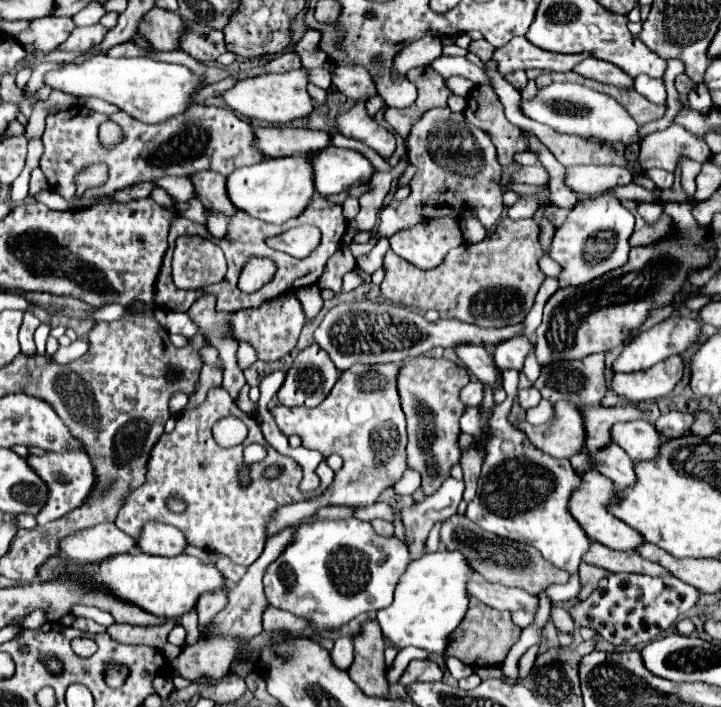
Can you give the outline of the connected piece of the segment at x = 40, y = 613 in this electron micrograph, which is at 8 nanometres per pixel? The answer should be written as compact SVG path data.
M34 609L32 613L28 613L22 621L14 621L12 625L18 625L18 627L24 627L24 629L38 629L42 627L46 621L46 613L44 609Z

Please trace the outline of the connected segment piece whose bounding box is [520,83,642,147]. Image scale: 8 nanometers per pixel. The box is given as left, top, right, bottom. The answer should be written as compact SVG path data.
M552 83L548 87L538 89L536 97L520 99L520 109L526 117L530 117L538 123L550 125L558 133L570 133L570 135L580 135L580 137L596 135L604 141L612 141L612 143L620 141L626 147L630 147L632 143L634 145L642 143L638 125L628 115L628 111L624 111L624 107L620 107L620 103L616 103L616 99L612 99L610 95L584 87L584 85Z

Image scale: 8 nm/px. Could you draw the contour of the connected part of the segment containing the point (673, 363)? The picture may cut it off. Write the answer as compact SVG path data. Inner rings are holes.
M672 355L646 371L614 373L610 387L628 403L652 401L668 395L674 389L674 385L682 379L682 373L684 361L678 355Z

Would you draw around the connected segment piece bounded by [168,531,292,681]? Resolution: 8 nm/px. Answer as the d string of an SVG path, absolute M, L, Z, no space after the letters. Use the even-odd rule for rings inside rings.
M280 531L280 535L274 535L272 539L266 541L262 555L248 567L248 571L240 579L240 583L230 587L226 609L220 611L218 615L214 615L212 623L206 625L204 635L198 643L184 647L182 653L174 661L170 661L168 669L172 675L180 675L188 681L196 681L196 679L208 677L208 675L212 679L220 679L220 675L228 673L234 655L244 647L244 643L248 643L254 635L262 633L262 611L268 603L264 597L264 589L262 589L262 575L264 575L264 569L268 567L268 563L272 563L272 559L276 559L276 555L280 555L280 551L284 551L284 547L290 541L292 541L292 531Z

